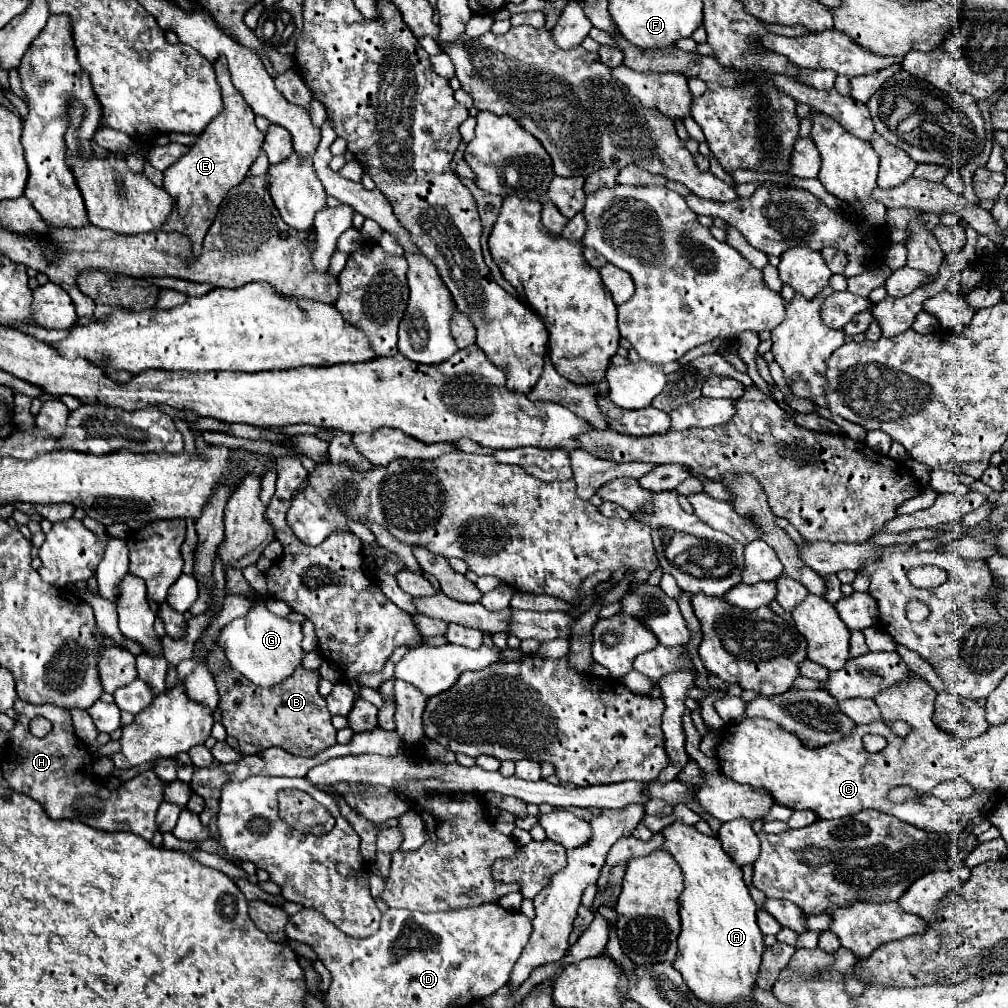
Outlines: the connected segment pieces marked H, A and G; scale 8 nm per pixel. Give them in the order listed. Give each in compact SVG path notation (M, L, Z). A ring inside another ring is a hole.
M15 699L13 707L17 711L17 719L15 727L9 731L7 752L1 761L3 779L11 789L21 791L41 803L51 819L75 819L101 831L129 831L151 841L153 833L157 831L155 813L163 801L165 787L165 783L157 779L151 769L137 773L119 789L111 791L95 777L87 775L81 767L77 767L93 765L95 757L87 745L75 737L71 713L67 709L51 704L31 705L23 699ZM39 715L53 723L53 729L43 739L37 739L29 733L29 721Z
M674 823L662 830L666 840L661 847L675 857L684 875L679 899L679 953L673 967L699 999L713 1005L731 1005L739 997L751 995L765 951L763 933L755 921L757 905L743 883L741 869L725 855L717 837L703 835L693 825Z
M261 601L251 607L251 611L231 621L221 629L219 643L227 655L227 661L233 669L243 673L249 681L257 683L259 687L273 687L293 675L293 671L301 665L303 659L303 647L301 647L301 623L291 623L283 617L273 615Z

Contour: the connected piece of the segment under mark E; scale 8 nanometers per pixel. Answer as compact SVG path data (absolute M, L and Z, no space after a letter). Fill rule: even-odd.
M217 59L213 63L213 69L223 95L223 111L205 127L205 131L201 131L197 141L189 145L189 151L163 173L163 189L171 195L175 209L181 217L181 219L167 219L163 231L185 235L191 241L195 259L201 255L203 237L211 227L223 197L231 191L231 187L235 187L245 179L249 167L259 157L265 139L265 133L261 133L255 127L253 121L255 113L251 111L251 107L247 107L245 99L233 87L225 61Z

